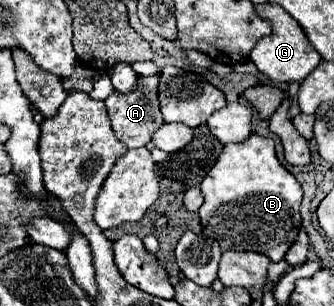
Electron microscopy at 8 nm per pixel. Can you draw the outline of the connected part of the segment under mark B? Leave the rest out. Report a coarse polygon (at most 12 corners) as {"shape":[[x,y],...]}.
{"shape":[[273,139],[223,145],[201,181],[203,235],[281,261],[303,189]]}

